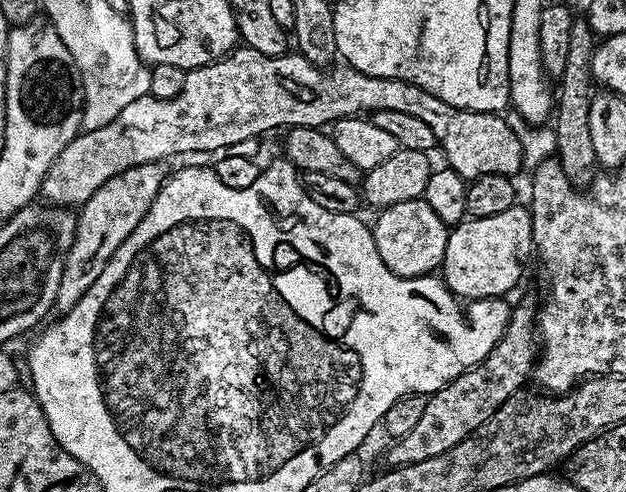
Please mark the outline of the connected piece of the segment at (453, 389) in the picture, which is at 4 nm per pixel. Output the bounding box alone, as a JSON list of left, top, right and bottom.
[386,303,540,468]

